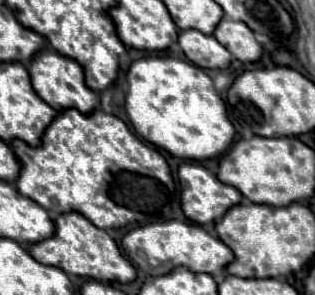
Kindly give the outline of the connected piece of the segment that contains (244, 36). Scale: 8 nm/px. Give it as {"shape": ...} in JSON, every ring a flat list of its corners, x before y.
{"shape":[[224,18,218,24,214,38,218,38,218,42,222,42,222,46,226,46,226,50,230,50,230,54,244,64,256,62,262,56,262,46,256,42,254,32,244,22]]}

